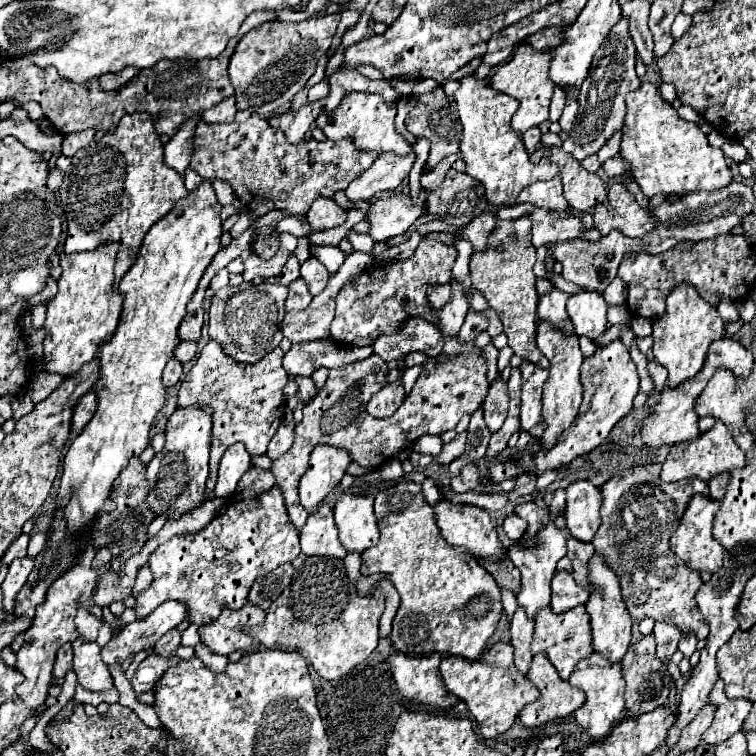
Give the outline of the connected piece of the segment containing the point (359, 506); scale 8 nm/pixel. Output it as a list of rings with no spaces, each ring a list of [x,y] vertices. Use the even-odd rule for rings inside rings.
[[[343,494],[335,504],[335,524],[339,542],[347,552],[363,554],[365,548],[375,546],[379,540],[371,496]]]

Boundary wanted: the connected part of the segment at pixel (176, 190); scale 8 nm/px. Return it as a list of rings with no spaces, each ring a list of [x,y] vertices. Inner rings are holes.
[[[143,112],[127,114],[115,132],[87,144],[71,158],[71,168],[59,188],[67,218],[63,252],[87,252],[105,242],[119,242],[123,248],[137,252],[147,230],[187,194],[181,176],[163,162],[163,144],[151,116]]]

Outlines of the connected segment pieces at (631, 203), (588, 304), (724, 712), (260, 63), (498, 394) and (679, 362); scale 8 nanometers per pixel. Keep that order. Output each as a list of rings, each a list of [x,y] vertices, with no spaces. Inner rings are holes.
[[[615,183],[609,188],[607,206],[597,204],[593,218],[601,236],[619,230],[625,236],[639,238],[655,230],[655,216],[651,216],[649,210],[641,208],[635,202],[635,196],[621,183]]]
[[[581,292],[571,296],[567,302],[567,312],[577,336],[595,340],[607,330],[607,304],[597,292]]]
[[[719,678],[709,694],[710,702],[716,705],[717,710],[715,710],[713,724],[703,734],[703,740],[715,746],[731,738],[735,732],[739,732],[743,728],[745,718],[751,712],[751,700],[745,700],[745,698],[729,700],[724,688],[724,682]]]
[[[327,14],[311,18],[307,22],[263,22],[251,28],[237,44],[231,62],[229,78],[235,88],[237,108],[247,108],[259,116],[273,114],[281,106],[287,106],[293,96],[303,90],[321,56],[331,46],[331,38],[337,30],[339,14]]]
[[[497,378],[491,384],[485,400],[485,424],[491,432],[497,432],[503,426],[503,420],[507,416],[507,406],[509,406],[507,384],[501,378]]]
[[[679,284],[671,290],[671,294],[667,296],[665,314],[653,322],[653,356],[657,364],[667,368],[669,388],[677,388],[681,382],[695,378],[701,372],[711,342],[725,336],[723,326],[725,324],[719,318],[717,310],[707,304],[691,284]]]

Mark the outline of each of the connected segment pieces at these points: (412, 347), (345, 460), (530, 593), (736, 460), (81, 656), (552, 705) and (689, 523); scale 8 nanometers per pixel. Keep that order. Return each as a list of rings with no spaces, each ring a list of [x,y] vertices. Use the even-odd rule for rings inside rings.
[[[411,318],[397,334],[379,336],[375,344],[371,344],[373,352],[379,354],[385,362],[399,360],[409,352],[423,352],[429,358],[443,352],[441,332],[435,330],[435,324],[423,318]]]
[[[319,444],[313,448],[309,468],[299,482],[299,498],[303,508],[311,514],[323,498],[341,482],[351,458],[347,450]]]
[[[553,522],[547,524],[545,530],[539,532],[539,536],[531,542],[527,542],[525,550],[519,546],[519,542],[515,542],[511,548],[509,548],[509,558],[511,562],[521,570],[521,592],[517,596],[517,602],[519,606],[525,608],[527,612],[527,618],[535,620],[535,614],[543,608],[549,606],[549,596],[551,596],[551,578],[555,574],[555,564],[565,556],[567,548],[565,548],[565,538],[567,538],[567,532],[565,530],[559,530],[553,526]],[[537,542],[539,548],[537,550],[529,550],[529,546]]]
[[[717,422],[709,432],[701,434],[697,440],[681,442],[671,448],[667,460],[663,462],[661,480],[663,482],[679,482],[679,480],[689,480],[689,478],[701,478],[703,482],[707,482],[717,474],[731,472],[735,468],[743,468],[743,464],[745,464],[745,452],[735,444],[727,426]]]
[[[77,638],[73,642],[73,670],[77,674],[77,684],[91,692],[103,692],[113,688],[113,678],[109,668],[99,656],[101,648],[97,642],[85,642]]]
[[[545,654],[533,658],[527,678],[539,688],[541,696],[519,712],[519,720],[525,728],[535,728],[553,720],[567,718],[579,710],[579,706],[583,706],[585,694],[569,682],[561,680]]]
[[[695,494],[681,518],[681,524],[677,528],[677,532],[671,536],[669,546],[671,550],[691,568],[697,572],[715,572],[715,568],[719,568],[719,564],[723,564],[723,556],[725,556],[725,548],[713,538],[711,528],[713,528],[713,518],[719,512],[721,504],[717,500],[711,500],[707,496],[699,496]]]

